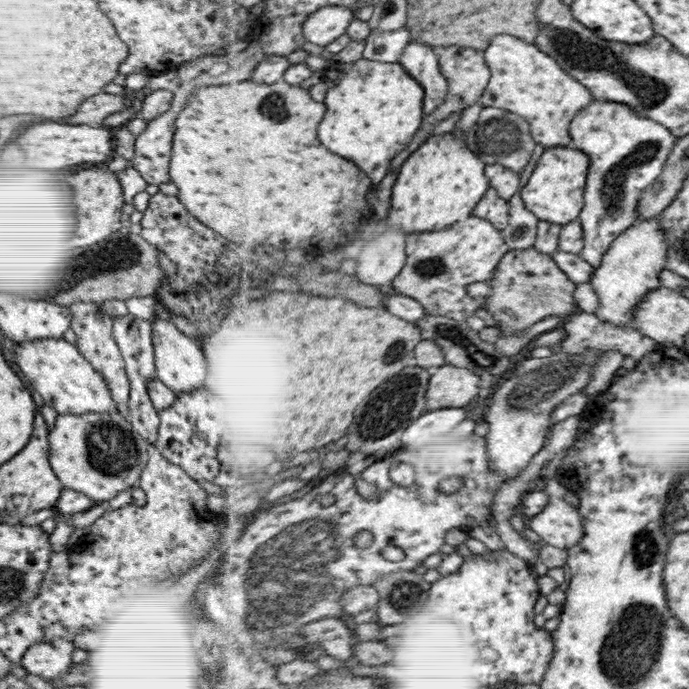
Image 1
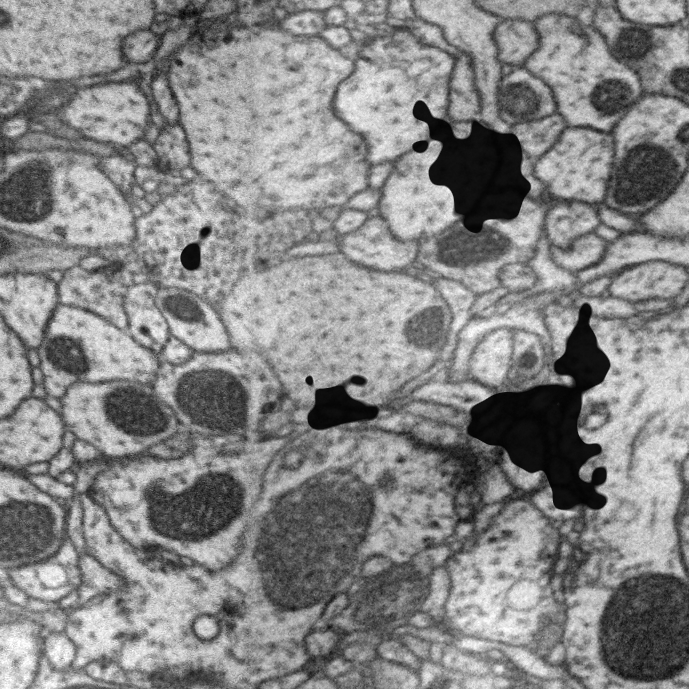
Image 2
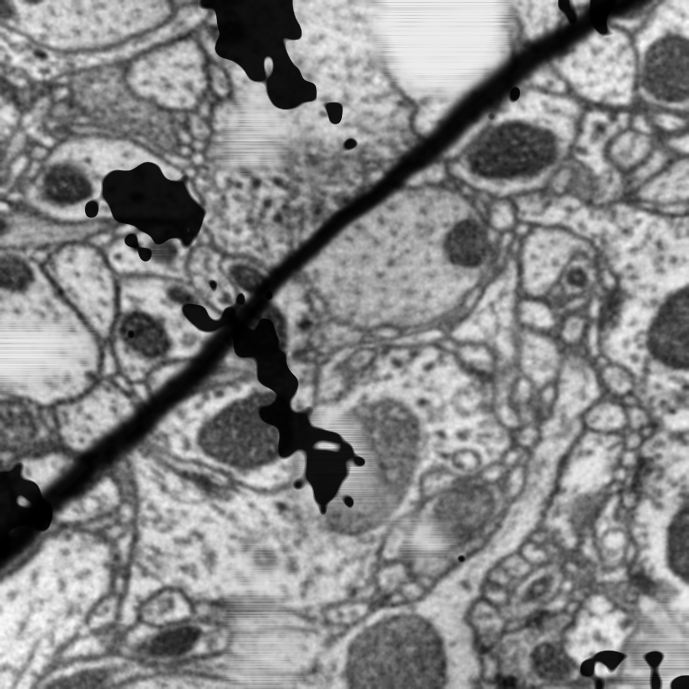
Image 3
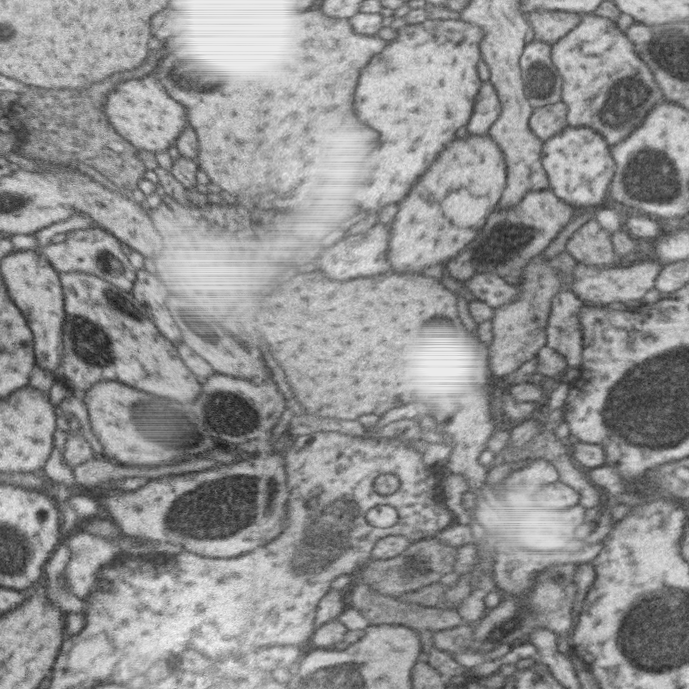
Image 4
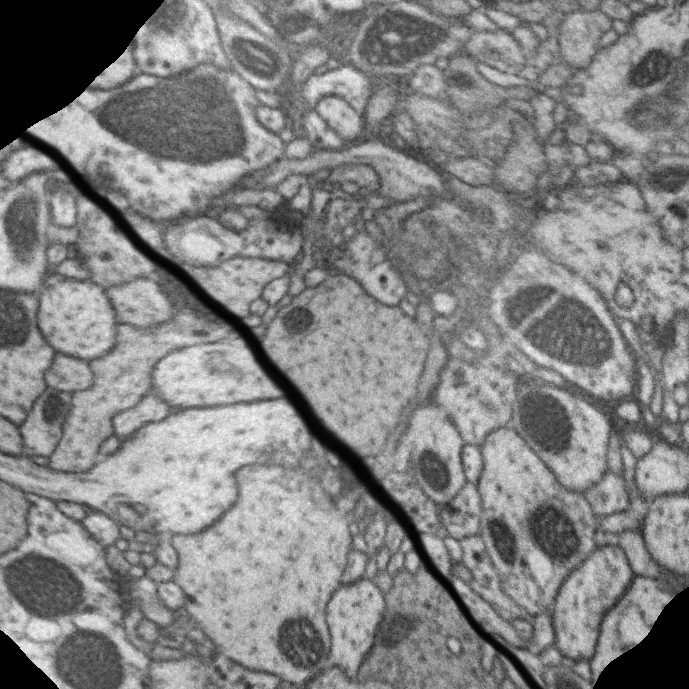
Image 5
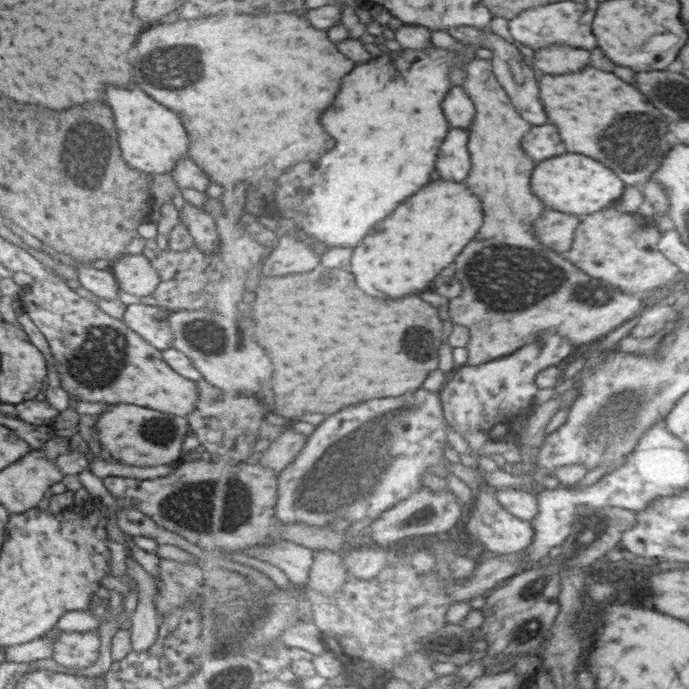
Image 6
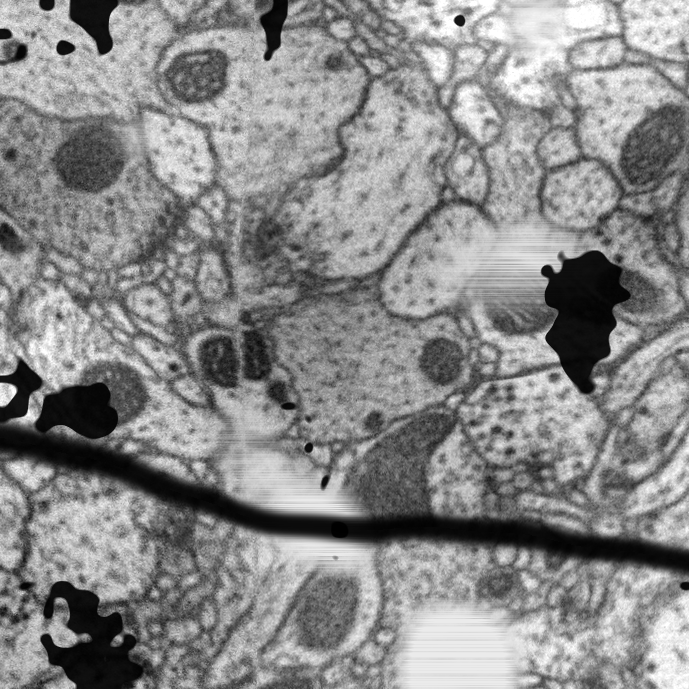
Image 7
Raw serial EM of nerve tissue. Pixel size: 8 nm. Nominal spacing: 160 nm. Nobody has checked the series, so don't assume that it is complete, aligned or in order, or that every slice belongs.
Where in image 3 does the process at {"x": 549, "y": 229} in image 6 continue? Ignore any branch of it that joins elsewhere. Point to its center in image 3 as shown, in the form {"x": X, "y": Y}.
{"x": 536, "y": 134}

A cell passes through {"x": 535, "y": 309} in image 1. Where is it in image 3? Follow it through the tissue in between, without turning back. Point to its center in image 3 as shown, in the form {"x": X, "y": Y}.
{"x": 632, "y": 150}

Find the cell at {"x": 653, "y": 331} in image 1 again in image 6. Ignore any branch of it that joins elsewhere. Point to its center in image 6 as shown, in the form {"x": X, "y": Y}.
{"x": 516, "y": 292}

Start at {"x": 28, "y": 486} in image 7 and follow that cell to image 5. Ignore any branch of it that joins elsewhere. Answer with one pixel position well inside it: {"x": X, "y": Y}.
{"x": 664, "y": 468}

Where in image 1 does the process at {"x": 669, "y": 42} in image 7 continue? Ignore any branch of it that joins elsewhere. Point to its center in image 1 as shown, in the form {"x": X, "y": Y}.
{"x": 604, "y": 6}

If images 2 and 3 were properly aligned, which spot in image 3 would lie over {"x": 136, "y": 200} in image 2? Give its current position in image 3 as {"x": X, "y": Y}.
{"x": 187, "y": 161}

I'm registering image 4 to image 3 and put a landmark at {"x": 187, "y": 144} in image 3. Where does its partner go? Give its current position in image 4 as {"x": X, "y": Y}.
{"x": 142, "y": 175}

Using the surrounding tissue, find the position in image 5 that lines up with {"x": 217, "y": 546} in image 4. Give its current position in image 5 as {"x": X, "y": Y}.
{"x": 600, "y": 308}

